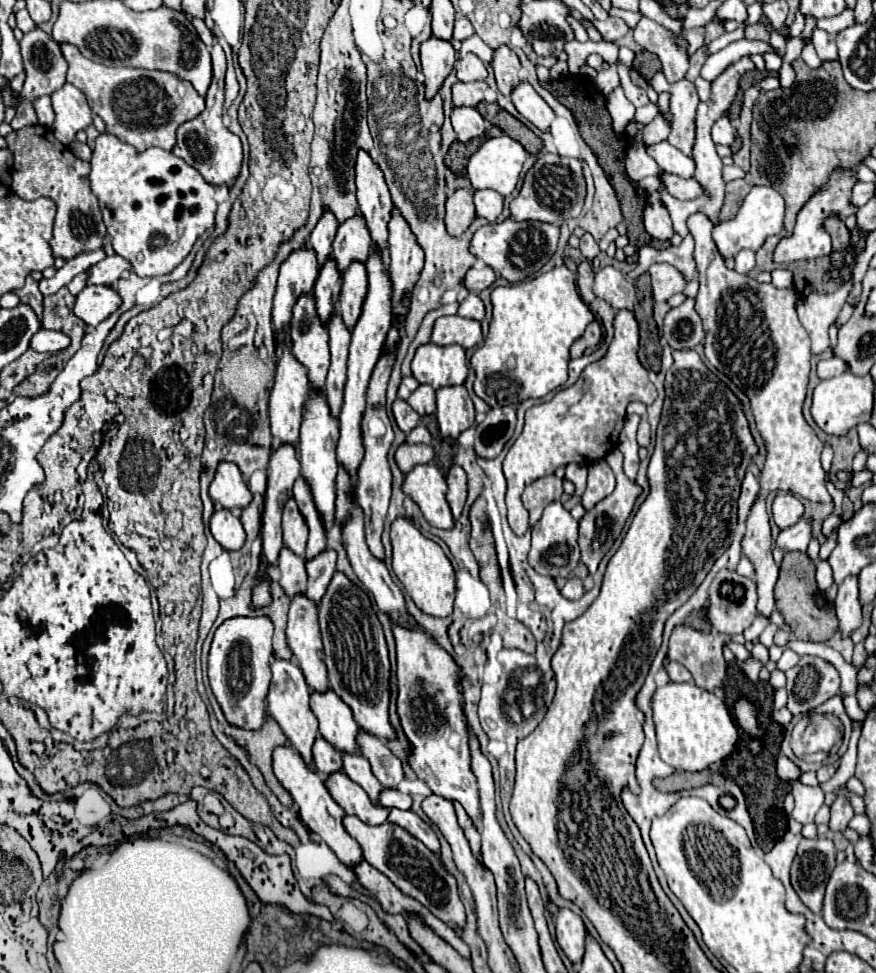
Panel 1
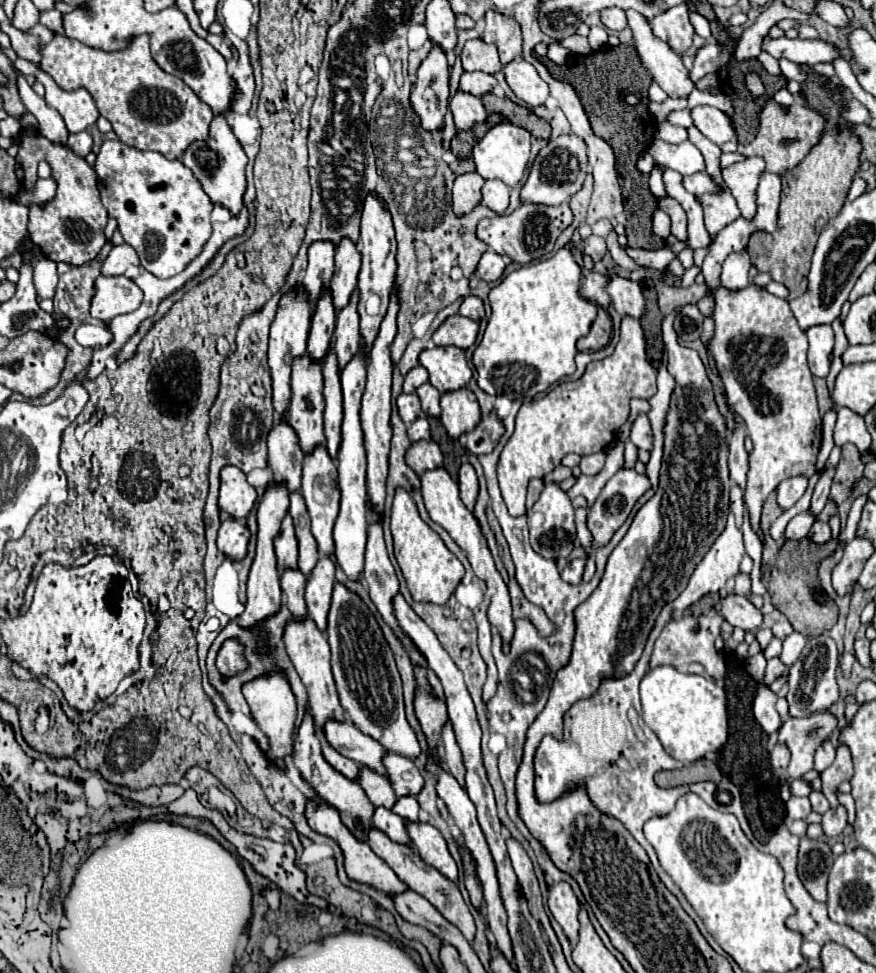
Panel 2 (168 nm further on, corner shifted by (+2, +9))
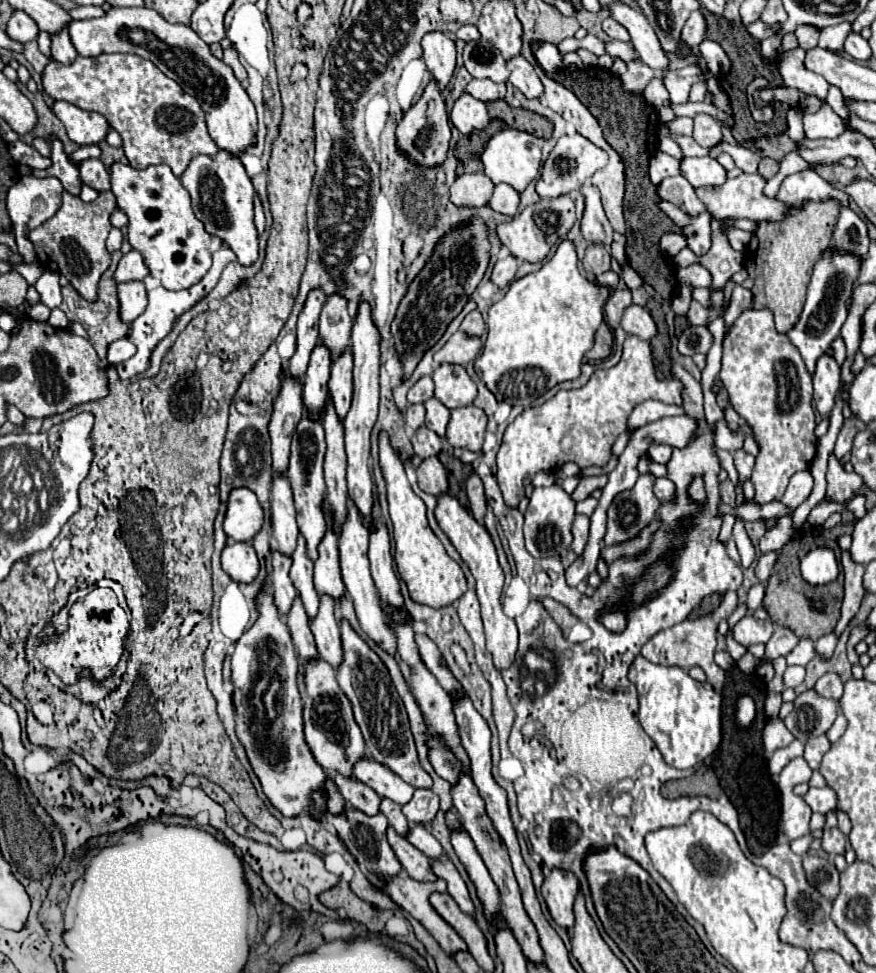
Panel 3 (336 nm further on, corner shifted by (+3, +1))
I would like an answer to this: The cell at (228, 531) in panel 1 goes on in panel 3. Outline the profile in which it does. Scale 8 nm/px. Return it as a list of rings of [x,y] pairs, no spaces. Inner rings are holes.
[[[227,543],[221,555],[221,565],[237,583],[251,583],[259,575],[259,559],[251,543]]]

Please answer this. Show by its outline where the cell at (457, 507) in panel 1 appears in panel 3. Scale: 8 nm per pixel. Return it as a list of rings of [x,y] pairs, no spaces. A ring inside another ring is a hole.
[[[473,473],[467,479],[467,497],[469,497],[469,503],[471,503],[473,517],[479,523],[483,523],[483,517],[485,517],[485,511],[487,511],[487,499],[485,499],[485,493],[483,493],[483,481],[479,479],[477,473]]]

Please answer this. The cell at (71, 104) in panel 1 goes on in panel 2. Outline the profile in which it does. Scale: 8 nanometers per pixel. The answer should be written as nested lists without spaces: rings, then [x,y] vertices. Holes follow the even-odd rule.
[[[20,57],[15,61],[16,67],[20,71],[29,71],[32,69],[32,74],[38,77],[38,81],[46,87],[46,103],[48,107],[56,109],[64,123],[66,123],[66,129],[70,133],[78,133],[78,131],[84,131],[88,129],[90,125],[96,123],[98,119],[98,109],[92,101],[92,95],[86,91],[86,89],[74,89],[74,91],[66,91],[62,87],[56,85],[56,81],[44,73],[41,69],[38,69],[33,63],[32,68],[30,62]]]

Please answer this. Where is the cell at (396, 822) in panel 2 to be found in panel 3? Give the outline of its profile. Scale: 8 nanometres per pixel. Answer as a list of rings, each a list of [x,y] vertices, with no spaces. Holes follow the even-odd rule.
[[[389,827],[387,831],[387,839],[389,845],[393,847],[397,859],[401,861],[403,869],[407,871],[407,875],[415,881],[437,881],[437,875],[431,869],[431,861],[429,857],[425,857],[425,853],[421,853],[419,849],[415,849],[405,837],[397,835],[393,827]]]

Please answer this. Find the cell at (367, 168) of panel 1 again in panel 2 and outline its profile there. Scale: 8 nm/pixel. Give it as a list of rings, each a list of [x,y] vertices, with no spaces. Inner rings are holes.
[[[372,193],[366,195],[364,205],[362,205],[358,251],[362,255],[362,269],[360,269],[360,277],[358,277],[358,289],[360,289],[358,313],[360,313],[360,333],[362,333],[362,341],[364,341],[364,351],[368,353],[376,339],[380,321],[386,315],[390,289],[394,283],[396,267],[398,267],[396,265],[396,237],[394,237],[394,225],[392,225],[390,211],[386,209],[386,203]]]

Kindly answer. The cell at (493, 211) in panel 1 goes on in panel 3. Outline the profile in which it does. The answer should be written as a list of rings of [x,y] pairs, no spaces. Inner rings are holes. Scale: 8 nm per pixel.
[[[499,183],[499,185],[495,185],[495,191],[493,191],[489,205],[491,205],[491,209],[513,217],[519,207],[519,193],[511,185]]]

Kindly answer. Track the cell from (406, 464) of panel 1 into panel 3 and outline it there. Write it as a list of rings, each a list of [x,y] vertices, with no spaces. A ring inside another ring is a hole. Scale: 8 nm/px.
[[[429,457],[421,461],[421,465],[417,467],[417,479],[419,479],[419,487],[429,495],[441,497],[447,493],[447,487],[449,487],[447,471],[437,457]]]

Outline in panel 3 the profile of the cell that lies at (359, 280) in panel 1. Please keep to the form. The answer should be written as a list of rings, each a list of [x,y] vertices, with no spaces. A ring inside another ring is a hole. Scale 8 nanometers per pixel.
[[[341,355],[331,365],[331,379],[329,379],[329,395],[333,401],[333,407],[341,421],[345,419],[345,413],[351,407],[351,393],[353,393],[353,355]]]

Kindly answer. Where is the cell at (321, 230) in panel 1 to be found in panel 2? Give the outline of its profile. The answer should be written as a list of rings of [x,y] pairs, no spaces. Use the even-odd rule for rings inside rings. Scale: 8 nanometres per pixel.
[[[314,241],[308,249],[308,267],[304,273],[302,285],[310,293],[310,301],[314,303],[320,295],[320,289],[330,283],[334,273],[334,245],[330,241]]]

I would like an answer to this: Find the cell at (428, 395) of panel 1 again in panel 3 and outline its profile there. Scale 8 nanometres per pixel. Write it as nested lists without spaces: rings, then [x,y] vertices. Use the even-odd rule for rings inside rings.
[[[435,397],[425,401],[425,409],[427,409],[427,427],[433,429],[439,437],[445,437],[445,427],[449,423],[451,411],[441,401],[437,401]]]

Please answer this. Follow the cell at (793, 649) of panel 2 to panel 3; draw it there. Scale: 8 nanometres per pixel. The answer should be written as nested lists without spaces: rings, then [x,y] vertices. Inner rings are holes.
[[[801,639],[799,645],[787,655],[787,665],[807,665],[811,659],[815,659],[815,643],[811,639]]]

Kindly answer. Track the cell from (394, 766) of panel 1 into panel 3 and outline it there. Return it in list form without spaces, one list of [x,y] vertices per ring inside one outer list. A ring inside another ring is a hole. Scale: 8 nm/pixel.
[[[417,789],[413,799],[403,805],[403,813],[409,821],[409,825],[429,825],[439,811],[439,797],[429,789]]]

